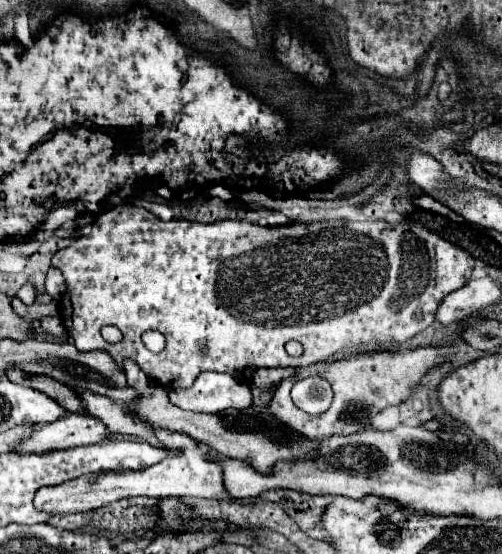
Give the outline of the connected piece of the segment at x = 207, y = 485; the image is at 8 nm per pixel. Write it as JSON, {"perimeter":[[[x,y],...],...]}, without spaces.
{"perimeter":[[[157,431],[157,439],[171,443],[175,447],[183,447],[183,455],[175,459],[165,459],[163,463],[145,467],[141,471],[99,471],[89,473],[77,479],[71,479],[61,485],[53,487],[41,487],[35,497],[33,505],[39,511],[47,511],[49,515],[69,515],[69,513],[81,513],[91,511],[97,507],[103,507],[107,503],[121,501],[125,497],[165,497],[165,495],[179,495],[179,497],[205,497],[205,499],[229,499],[235,503],[253,503],[255,499],[235,499],[227,493],[223,485],[223,465],[221,461],[209,459],[209,447],[193,441],[191,437],[183,433],[169,433],[169,431]]]}

